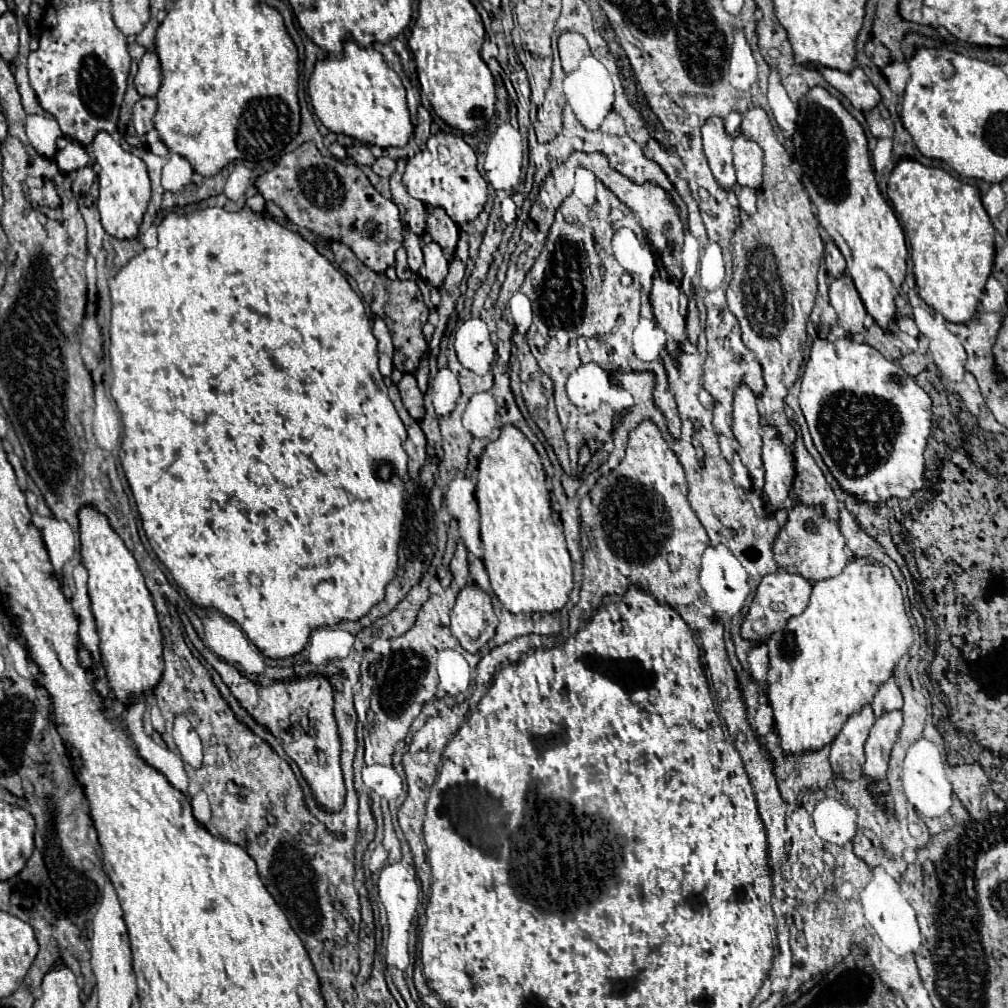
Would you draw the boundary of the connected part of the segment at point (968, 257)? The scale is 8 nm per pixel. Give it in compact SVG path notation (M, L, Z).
M902 159L888 177L888 197L894 205L894 211L898 213L900 225L911 249L910 256L914 265L913 274L918 285L918 295L946 321L970 323L980 305L986 279L992 273L996 253L994 251L996 231L982 207L978 189L960 179L954 179L944 169L928 169L918 161Z

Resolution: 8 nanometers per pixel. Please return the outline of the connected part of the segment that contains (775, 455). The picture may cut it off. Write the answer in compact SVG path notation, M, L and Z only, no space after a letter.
M766 425L762 437L764 437L762 461L766 471L766 485L764 485L766 507L770 507L770 511L778 511L778 507L786 503L786 495L794 481L794 457L782 443L776 427Z

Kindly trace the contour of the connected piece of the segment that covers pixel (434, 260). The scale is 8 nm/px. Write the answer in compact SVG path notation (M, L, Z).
M424 243L422 245L424 251L424 267L426 267L426 283L430 287L440 287L446 279L448 273L448 261L444 257L444 251L434 243Z

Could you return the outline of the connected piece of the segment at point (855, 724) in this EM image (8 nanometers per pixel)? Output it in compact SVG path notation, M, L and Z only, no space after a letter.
M866 705L858 715L852 715L846 721L842 731L834 739L830 751L830 765L834 775L846 781L860 779L864 763L864 743L868 739L872 725L874 725L874 713L870 705Z

